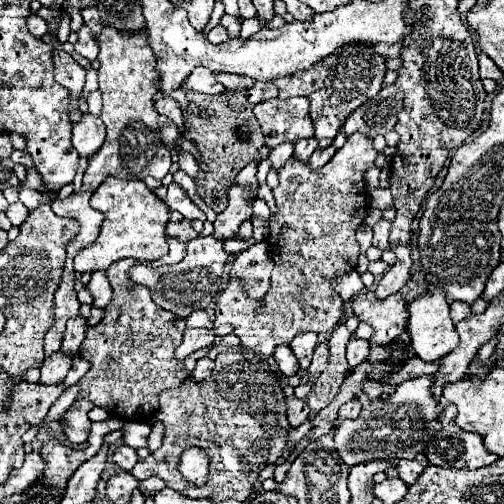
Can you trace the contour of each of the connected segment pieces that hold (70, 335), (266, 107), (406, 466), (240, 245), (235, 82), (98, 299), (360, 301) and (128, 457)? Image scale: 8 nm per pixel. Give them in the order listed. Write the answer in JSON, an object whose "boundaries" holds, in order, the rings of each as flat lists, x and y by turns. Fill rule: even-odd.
{"boundaries":[[[77,316,77,318,71,318,67,322,67,330,65,330,65,338,63,338,63,344,61,344,61,354,63,356,75,356,83,338,85,338,85,330,87,330,87,322,83,316]],[[273,98,253,108,255,118,261,124,265,144,277,148,283,142,297,142,301,138,313,138,313,124,309,118,307,98]],[[417,454,413,460,399,460,399,466,397,466,399,478,401,478,407,486,411,486,411,484,417,480,417,476,423,472,423,468,425,468,427,464,429,464,429,462,427,462,425,454]],[[227,239,224,241,224,249,227,253,240,253,243,250,247,250,247,248,251,247,253,244,253,239]],[[219,72,215,76,227,90,243,90,243,88,253,86,253,80,245,78,245,76,237,76,237,74,229,74,229,72]],[[93,272,91,282,87,284,87,290,89,290,91,296,93,296,93,306,105,308,105,306,111,302,113,290,111,290,111,286,109,286,109,280,107,280,105,272]],[[363,290,351,300,353,314,367,322,375,332,369,338,369,344,387,346,407,328,407,308,401,294,393,294,385,300,377,300,373,292]],[[117,446,115,452,113,452,113,462,125,472,131,472,131,468,135,466,137,460,139,460,137,452,133,448,129,448,129,446]]]}

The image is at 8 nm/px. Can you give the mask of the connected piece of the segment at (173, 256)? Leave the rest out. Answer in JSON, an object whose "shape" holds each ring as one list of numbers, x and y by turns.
{"shape":[[169,240,169,252,167,252,165,256,161,256,161,258,155,260,155,262,143,262,143,264,147,264,149,268,155,268,155,266,179,262,183,256,185,256,185,244,179,242,179,240]]}

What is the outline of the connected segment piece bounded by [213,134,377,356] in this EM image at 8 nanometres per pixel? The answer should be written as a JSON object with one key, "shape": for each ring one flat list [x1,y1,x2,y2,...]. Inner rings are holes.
{"shape":[[351,134,341,150,319,170,311,170,309,164,299,160,289,160,279,170,279,186,273,190,277,212,269,218,269,236,267,244,273,252,273,272,271,272,271,288,261,300,253,300,245,292,245,282,241,278,231,278,229,286,221,292,215,306,215,326,231,324,235,334,241,338,241,346,253,350,261,356,271,356,275,346,289,344,297,332,317,332,325,334,339,326,343,316,343,300,333,290,331,280,343,274,349,274,357,268,359,246,355,240,355,230,367,216,369,198,367,188,363,184,363,174,375,164,377,150,373,148,373,140,363,134]]}

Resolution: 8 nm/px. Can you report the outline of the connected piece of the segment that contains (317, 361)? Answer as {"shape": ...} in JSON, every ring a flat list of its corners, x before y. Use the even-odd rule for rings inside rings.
{"shape":[[327,342,317,344,315,354,313,354,313,360,311,360,311,366,309,366,309,370,307,370,307,374,309,374,309,382,311,382,311,384,315,384,315,382,317,382,317,378,319,378,319,374,325,370,327,356,329,356]]}

